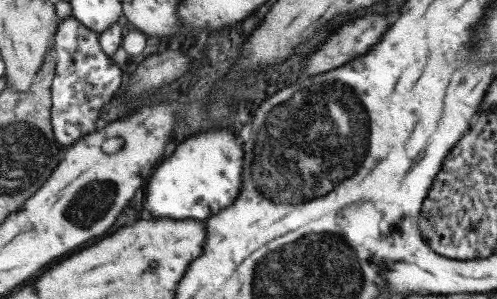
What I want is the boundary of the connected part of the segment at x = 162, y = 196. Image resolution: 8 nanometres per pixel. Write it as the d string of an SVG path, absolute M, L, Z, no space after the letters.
M213 130L195 134L181 144L175 152L161 162L147 184L143 208L153 218L203 220L221 208L229 206L241 188L241 146L235 146L235 136L229 130Z

